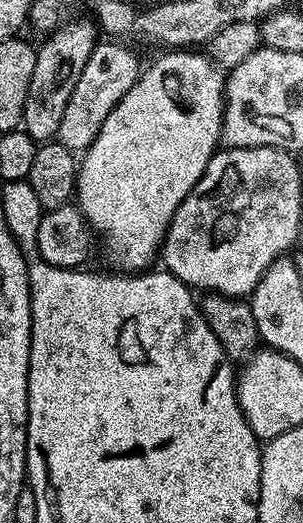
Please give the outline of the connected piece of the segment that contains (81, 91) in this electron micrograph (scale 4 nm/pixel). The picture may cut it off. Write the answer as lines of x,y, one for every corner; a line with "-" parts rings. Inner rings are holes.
118,41
99,42
92,49
84,71
80,74
76,87
65,106
64,117
60,120
60,127
56,136
57,142
62,143
73,153
85,152
92,145
96,133
100,133
100,125
104,125
104,117
112,113
112,109
122,100
124,93
132,89
138,80
140,66
138,59

